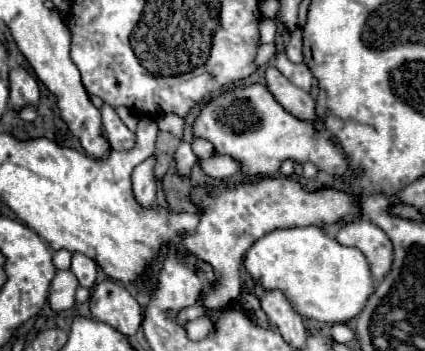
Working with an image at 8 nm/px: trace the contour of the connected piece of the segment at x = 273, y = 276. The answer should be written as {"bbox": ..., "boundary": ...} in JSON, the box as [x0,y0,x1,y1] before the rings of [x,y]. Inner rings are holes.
{"bbox":[243,226,375,324],"boundary":[[[319,226],[277,228],[261,236],[247,250],[243,266],[261,288],[281,290],[297,314],[327,324],[355,318],[375,288],[363,252],[341,246]]]}

